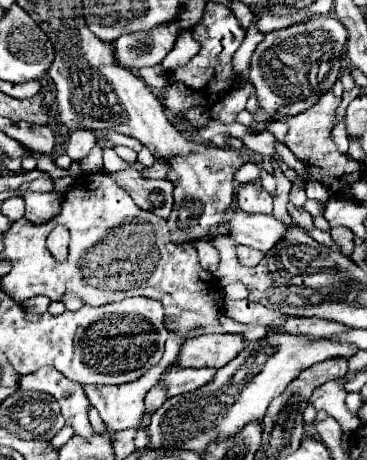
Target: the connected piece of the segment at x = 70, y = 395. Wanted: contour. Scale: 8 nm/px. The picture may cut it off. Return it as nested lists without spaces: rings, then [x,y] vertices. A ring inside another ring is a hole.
[[[45,366],[29,376],[23,376],[19,386],[21,390],[37,390],[51,394],[59,402],[65,422],[75,428],[75,434],[81,438],[93,436],[93,428],[87,420],[89,400],[81,384],[61,376],[61,372],[57,372],[53,366]]]

